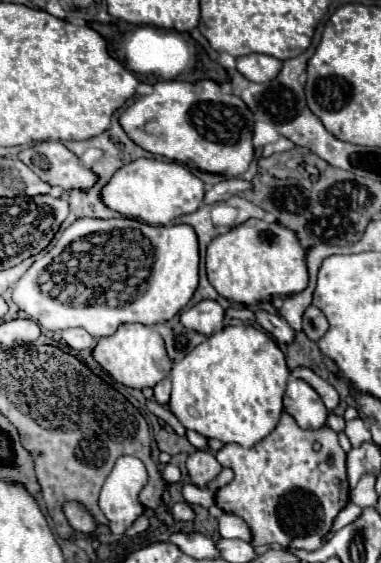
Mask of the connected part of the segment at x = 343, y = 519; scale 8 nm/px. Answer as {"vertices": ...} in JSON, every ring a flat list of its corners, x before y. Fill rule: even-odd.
{"vertices":[[344,507,338,517,334,519,334,525,332,525,332,533,338,533,342,527,346,527,348,523,352,523,354,519,358,519,358,515,362,515,362,509,358,507]]}

